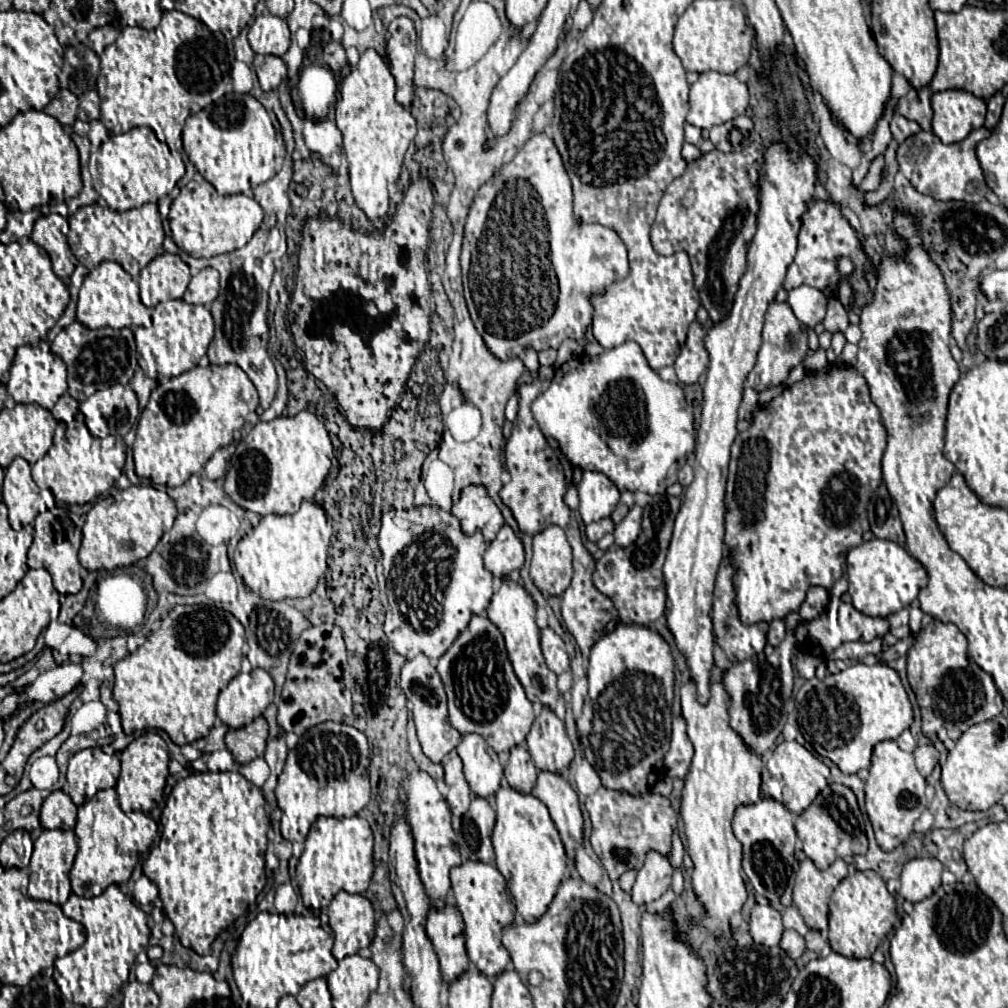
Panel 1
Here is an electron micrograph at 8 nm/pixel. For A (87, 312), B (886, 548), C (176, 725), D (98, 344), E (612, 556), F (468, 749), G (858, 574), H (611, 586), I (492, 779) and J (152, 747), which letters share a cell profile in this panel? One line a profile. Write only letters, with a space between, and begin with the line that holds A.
A
B G
C
D
E H
F I
J

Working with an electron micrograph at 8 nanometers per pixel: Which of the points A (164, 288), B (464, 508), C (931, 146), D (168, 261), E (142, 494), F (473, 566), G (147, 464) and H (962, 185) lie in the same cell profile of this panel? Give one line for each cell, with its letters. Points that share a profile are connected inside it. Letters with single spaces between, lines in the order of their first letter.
A D
B
C H
E
F
G

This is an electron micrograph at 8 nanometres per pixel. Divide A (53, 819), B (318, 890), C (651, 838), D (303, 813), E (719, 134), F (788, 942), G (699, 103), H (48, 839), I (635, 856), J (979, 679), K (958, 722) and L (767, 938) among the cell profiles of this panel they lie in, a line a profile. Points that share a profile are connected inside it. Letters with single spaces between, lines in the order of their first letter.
A
B
C I
D
E
F
G
H
J K
L

